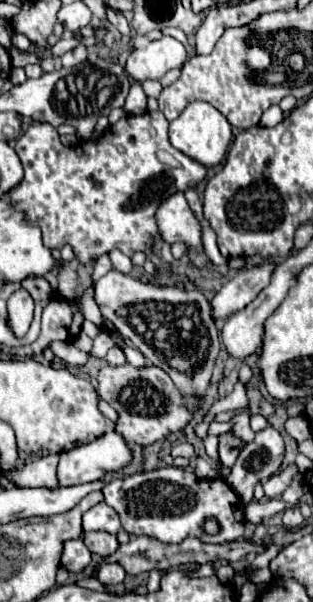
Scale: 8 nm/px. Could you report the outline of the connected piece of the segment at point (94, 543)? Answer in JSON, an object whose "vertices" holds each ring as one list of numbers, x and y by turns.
{"vertices":[[93,531,93,533,83,533,83,543,89,547,91,553,101,555,101,557,109,557,111,553,117,551,119,543,117,537,105,531]]}

